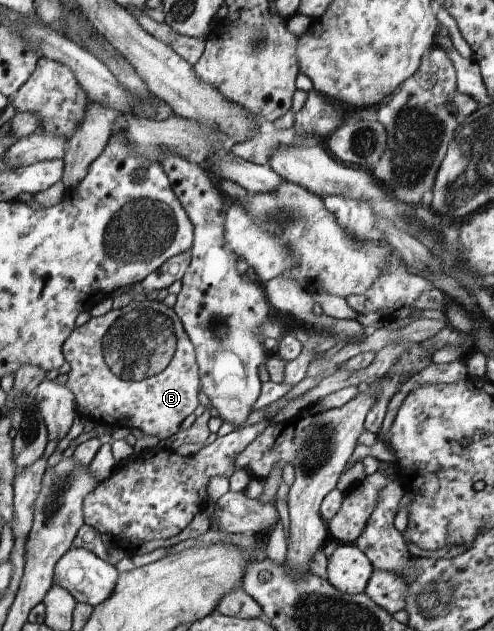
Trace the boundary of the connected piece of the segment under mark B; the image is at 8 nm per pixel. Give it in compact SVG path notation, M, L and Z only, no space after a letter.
M138 297L131 300L127 306L121 309L110 310L105 315L91 317L84 325L74 327L74 331L66 339L66 343L62 345L62 352L69 363L70 371L68 372L68 380L66 386L76 395L76 406L78 413L86 420L92 420L96 424L102 426L110 426L115 429L130 429L137 427L141 433L145 435L156 435L159 439L167 439L174 433L179 431L181 422L197 409L199 399L197 399L197 391L199 391L200 369L197 369L197 350L194 348L194 342L190 340L185 328L179 323L174 308L169 308L159 300L149 300L147 297Z

